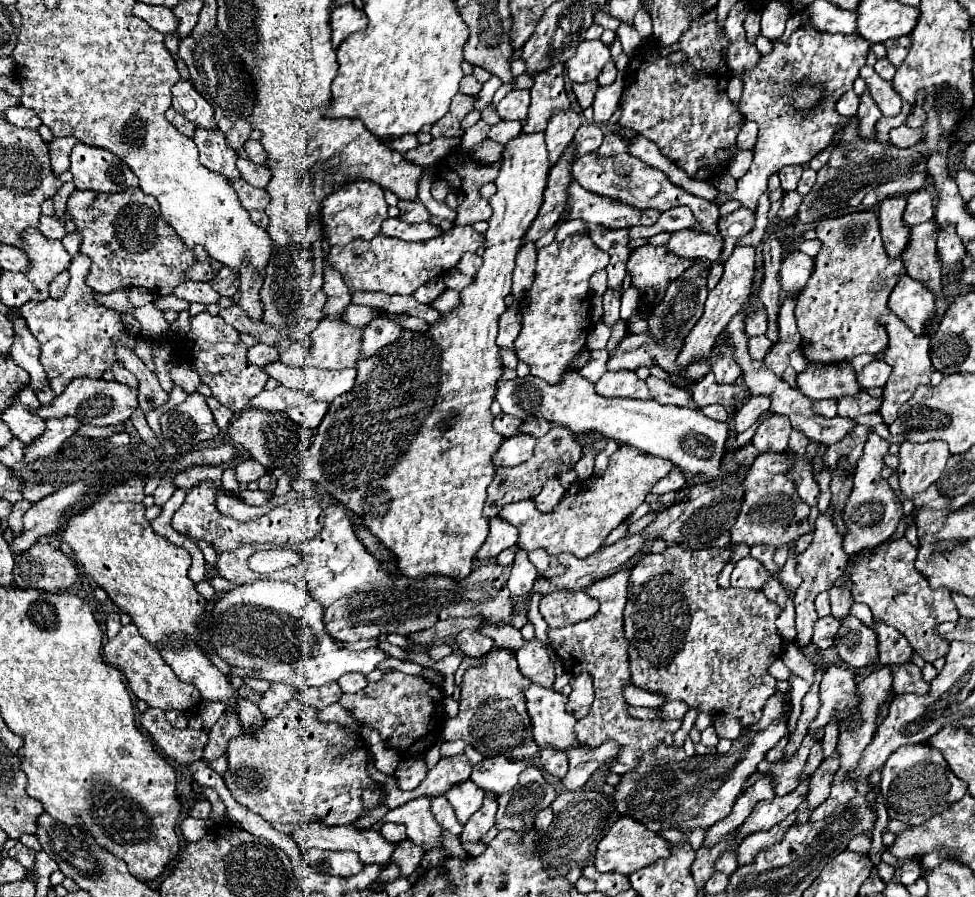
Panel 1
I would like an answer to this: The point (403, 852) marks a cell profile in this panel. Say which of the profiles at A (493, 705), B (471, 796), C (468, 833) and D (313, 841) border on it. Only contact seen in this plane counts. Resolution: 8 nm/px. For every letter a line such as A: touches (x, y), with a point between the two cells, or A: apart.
A: apart
B: apart
C: apart
D: touches (393, 852)

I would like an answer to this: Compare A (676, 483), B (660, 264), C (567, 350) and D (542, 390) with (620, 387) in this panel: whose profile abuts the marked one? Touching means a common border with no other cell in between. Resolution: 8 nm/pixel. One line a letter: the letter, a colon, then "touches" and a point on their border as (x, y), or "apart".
A: apart
B: apart
C: apart
D: touches (618, 396)

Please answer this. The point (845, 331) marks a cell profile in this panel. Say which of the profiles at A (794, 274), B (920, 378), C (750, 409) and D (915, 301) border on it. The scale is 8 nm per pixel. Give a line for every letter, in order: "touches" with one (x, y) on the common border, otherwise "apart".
A: touches (809, 276)
B: touches (885, 331)
C: apart
D: touches (891, 292)

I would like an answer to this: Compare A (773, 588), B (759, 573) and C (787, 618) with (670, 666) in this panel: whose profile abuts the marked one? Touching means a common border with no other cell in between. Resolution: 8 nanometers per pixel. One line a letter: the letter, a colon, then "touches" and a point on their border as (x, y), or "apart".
A: touches (770, 600)
B: touches (745, 587)
C: touches (777, 628)

